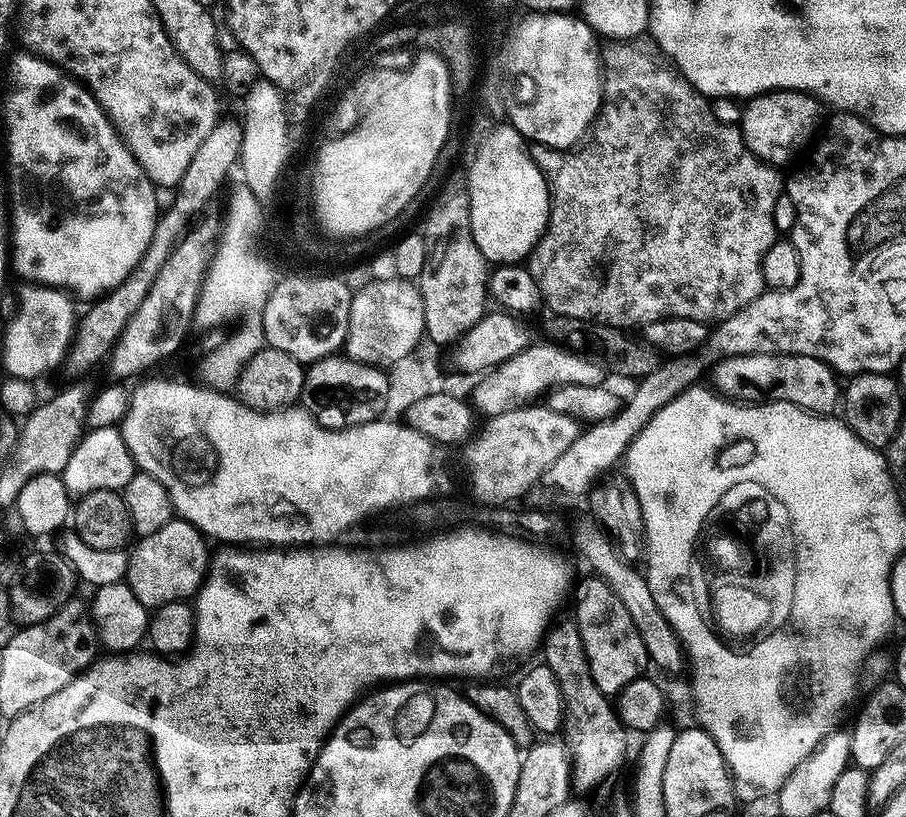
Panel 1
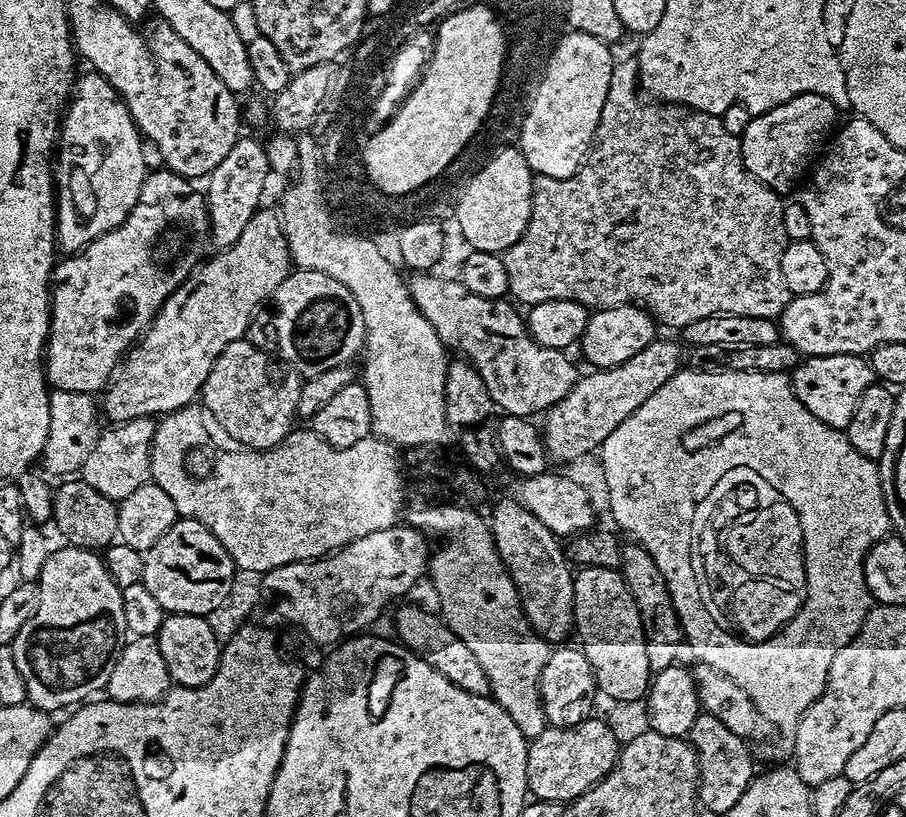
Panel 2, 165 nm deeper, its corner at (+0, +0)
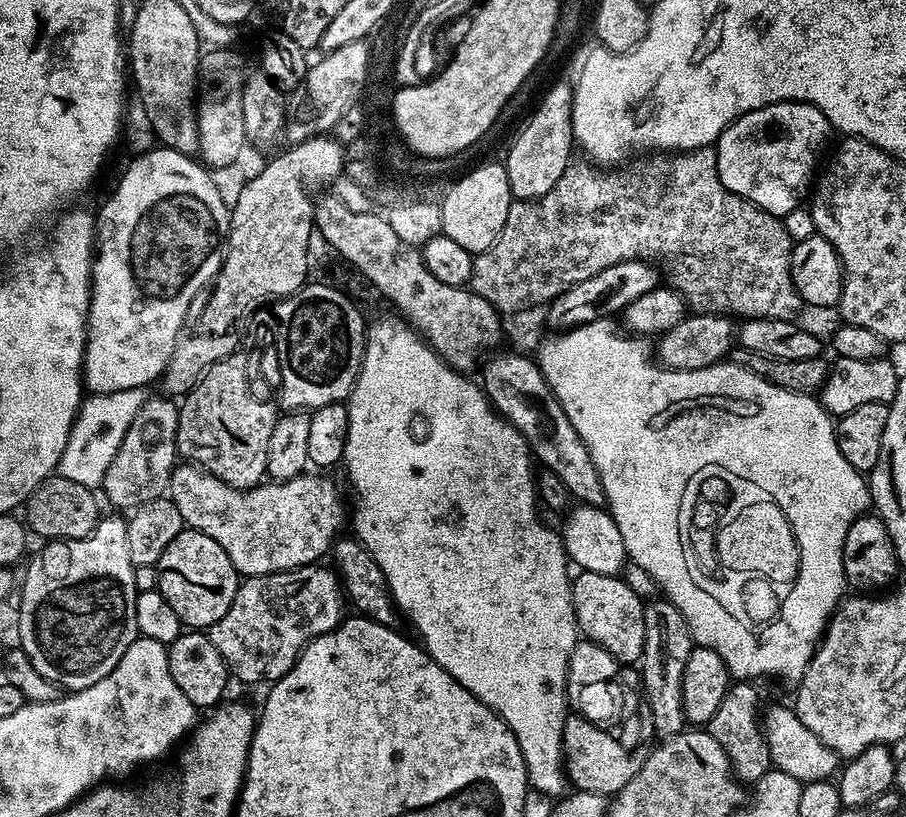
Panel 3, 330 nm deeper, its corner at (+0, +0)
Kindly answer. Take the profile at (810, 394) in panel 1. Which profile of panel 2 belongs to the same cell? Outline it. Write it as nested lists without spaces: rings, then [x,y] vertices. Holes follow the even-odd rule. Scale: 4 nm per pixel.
[[[810,356],[801,359],[790,373],[792,392],[826,426],[837,430],[847,429],[850,418],[854,418],[854,406],[858,406],[858,398],[874,382],[872,365],[864,356]]]

